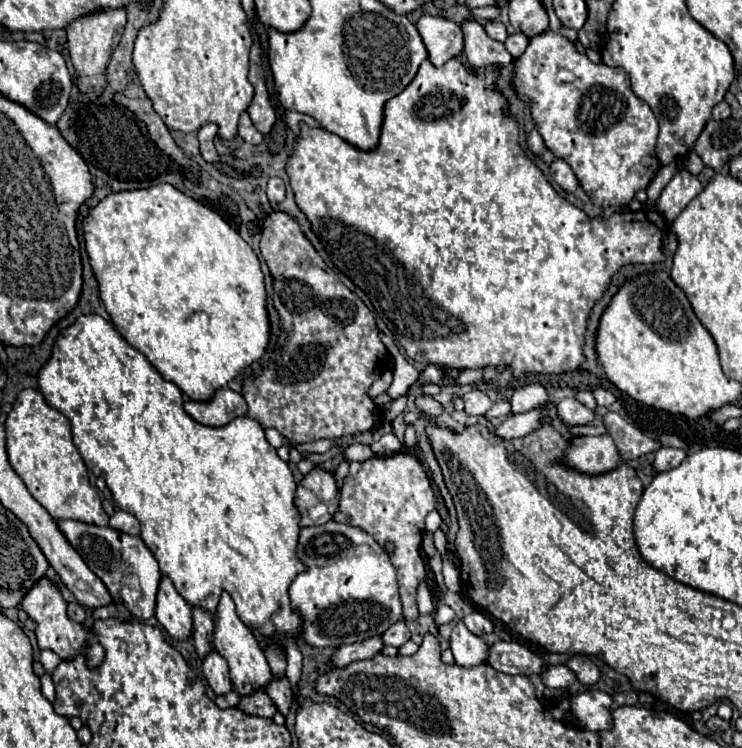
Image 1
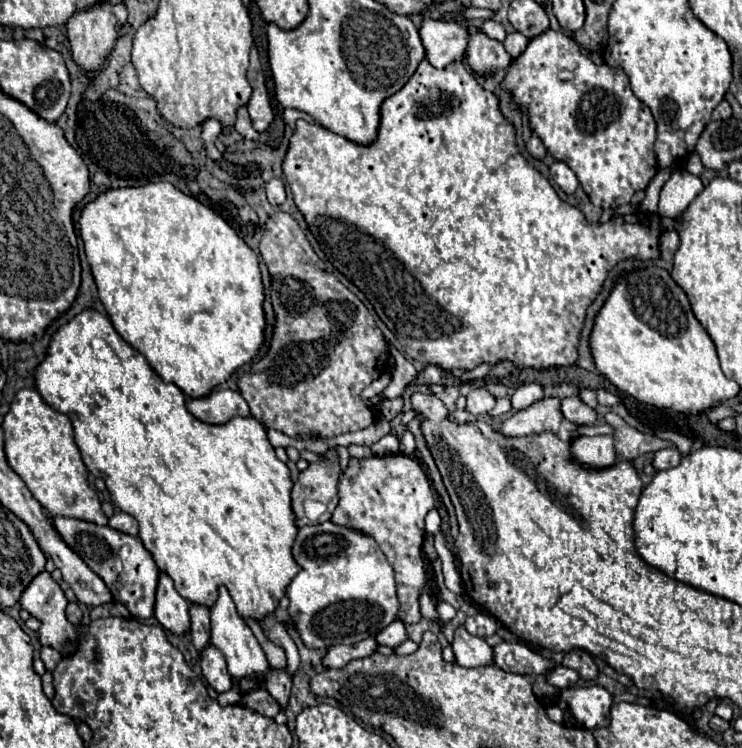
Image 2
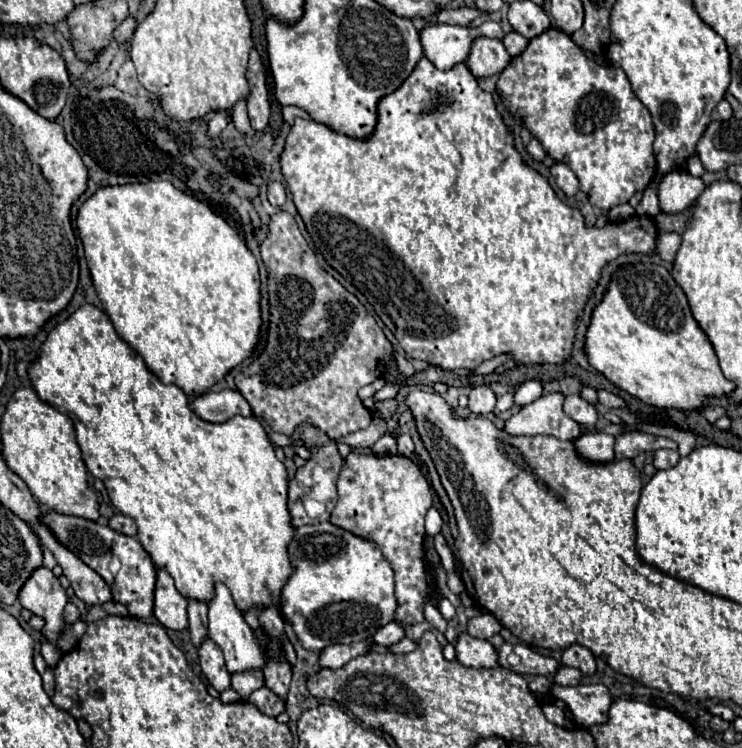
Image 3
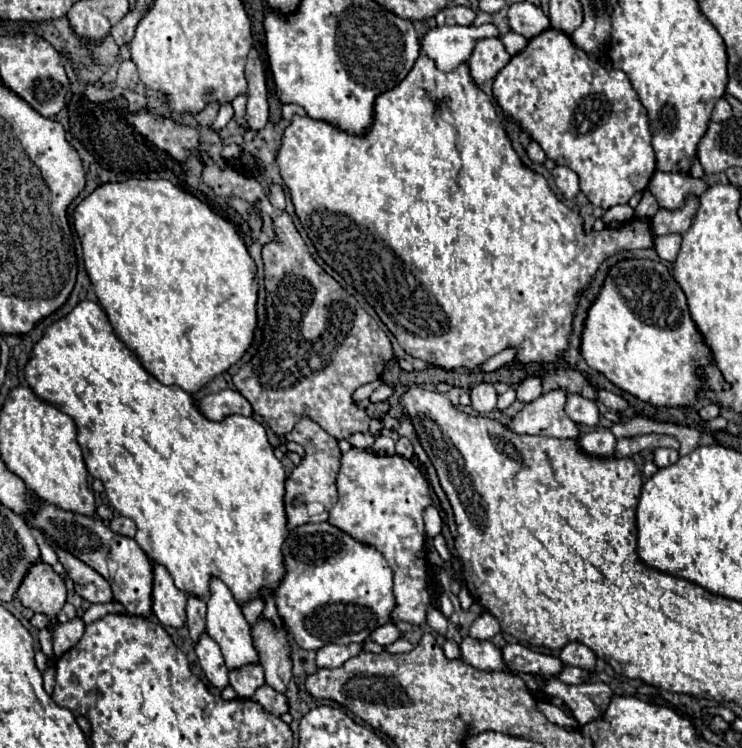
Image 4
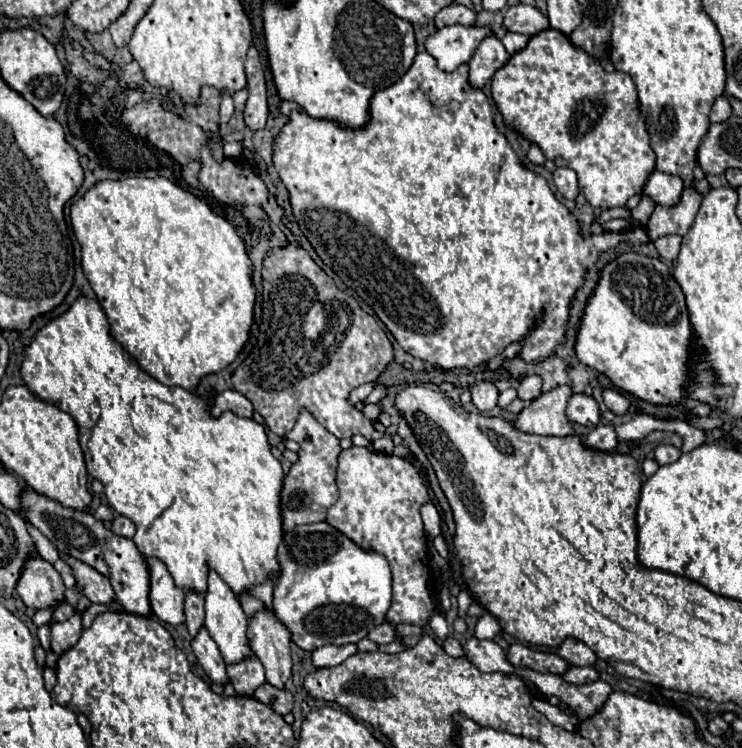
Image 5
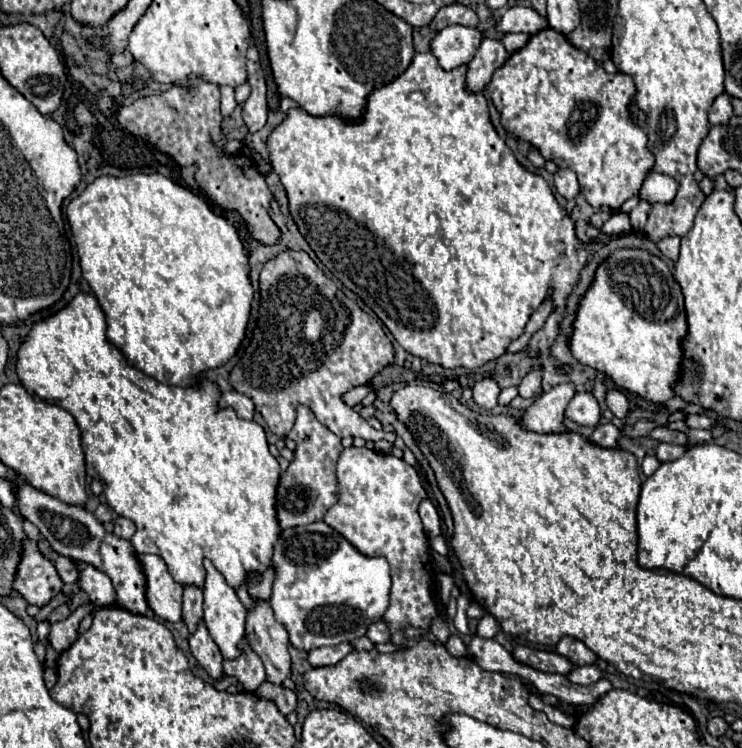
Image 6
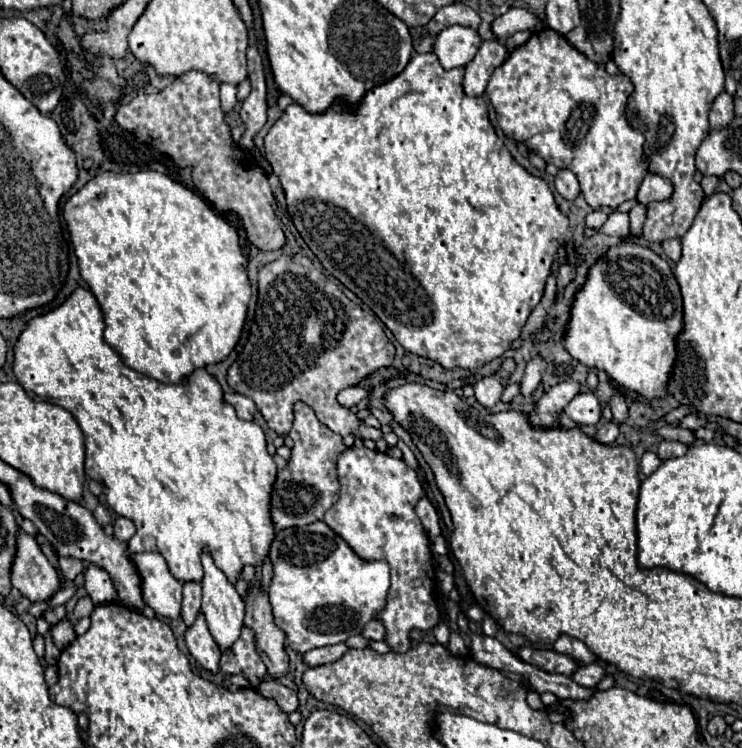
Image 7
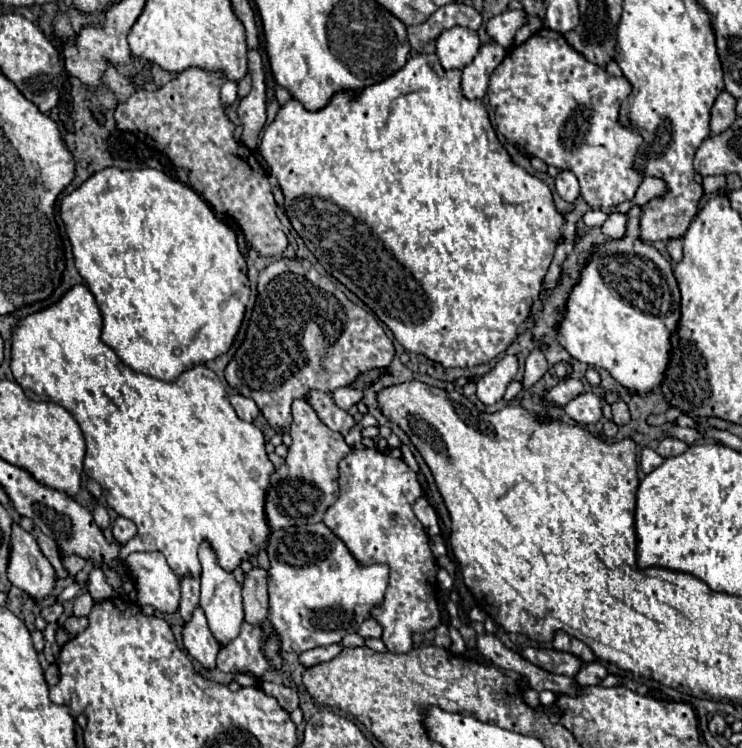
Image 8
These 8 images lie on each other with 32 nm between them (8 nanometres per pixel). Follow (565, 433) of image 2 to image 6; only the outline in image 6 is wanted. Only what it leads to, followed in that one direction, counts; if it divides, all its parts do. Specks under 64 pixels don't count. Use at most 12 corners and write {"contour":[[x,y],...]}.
{"contour":[[574,384],[554,386],[520,416],[536,434],[564,434]]}

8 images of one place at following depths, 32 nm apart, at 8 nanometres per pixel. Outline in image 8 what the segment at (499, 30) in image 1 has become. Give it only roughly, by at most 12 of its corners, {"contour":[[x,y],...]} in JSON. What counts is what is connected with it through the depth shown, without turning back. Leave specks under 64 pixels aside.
{"contour":[[454,26],[436,40],[444,70],[464,68],[480,48],[476,30]]}

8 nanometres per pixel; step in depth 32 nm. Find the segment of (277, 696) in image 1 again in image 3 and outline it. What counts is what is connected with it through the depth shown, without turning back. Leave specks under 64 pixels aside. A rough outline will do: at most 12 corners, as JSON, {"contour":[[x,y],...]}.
{"contour":[[266,662],[264,686],[284,702],[288,696],[290,670],[284,664]]}

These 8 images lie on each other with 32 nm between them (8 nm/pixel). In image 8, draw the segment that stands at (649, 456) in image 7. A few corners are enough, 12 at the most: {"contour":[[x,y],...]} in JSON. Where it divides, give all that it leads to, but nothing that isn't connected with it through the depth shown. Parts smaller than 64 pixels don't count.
{"contour":[[650,447],[641,452],[640,466],[645,474],[662,464]]}

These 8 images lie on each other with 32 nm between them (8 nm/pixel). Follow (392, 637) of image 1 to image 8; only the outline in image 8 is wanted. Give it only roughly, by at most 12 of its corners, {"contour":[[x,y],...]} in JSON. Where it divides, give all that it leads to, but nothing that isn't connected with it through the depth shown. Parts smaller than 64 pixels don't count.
{"contour":[[372,618],[360,626],[362,638],[382,638],[382,626]]}

